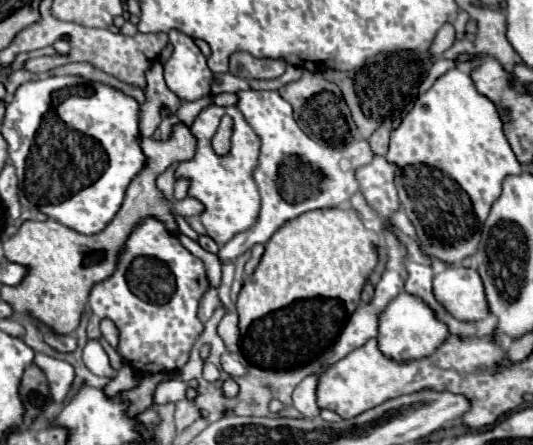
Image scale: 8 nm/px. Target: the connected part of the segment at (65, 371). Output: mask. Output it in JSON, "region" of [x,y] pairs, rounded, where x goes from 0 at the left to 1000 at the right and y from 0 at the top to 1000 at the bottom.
{"region":[[[68,796],[64,818],[86,840],[98,899],[116,903],[128,885],[128,872],[131,872],[135,854],[139,854],[139,827],[128,813],[94,804],[86,796]]]}

